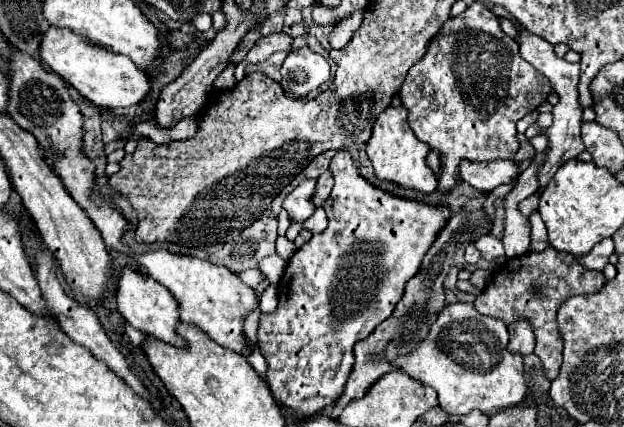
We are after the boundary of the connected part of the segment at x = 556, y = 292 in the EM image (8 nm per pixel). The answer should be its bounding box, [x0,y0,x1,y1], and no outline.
[474,248,606,380]

